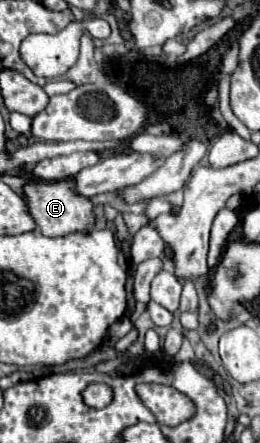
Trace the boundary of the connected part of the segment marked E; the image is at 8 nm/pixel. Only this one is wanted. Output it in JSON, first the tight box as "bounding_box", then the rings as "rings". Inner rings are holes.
{"bounding_box":[23,178,95,238],"rings":[[[37,178],[27,180],[23,184],[23,198],[27,202],[27,212],[33,216],[35,224],[43,236],[59,238],[59,236],[67,236],[73,232],[89,234],[95,228],[95,212],[93,212],[95,206],[93,206],[91,198],[77,192],[75,178],[55,180],[55,182],[45,182],[45,180],[37,180]]]}

